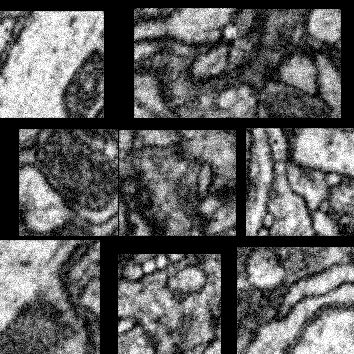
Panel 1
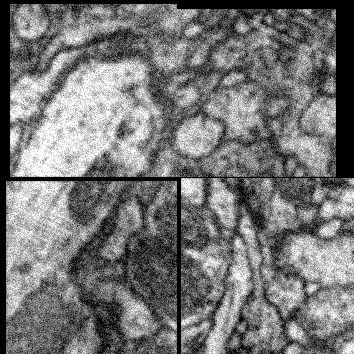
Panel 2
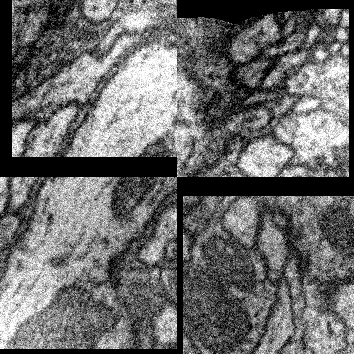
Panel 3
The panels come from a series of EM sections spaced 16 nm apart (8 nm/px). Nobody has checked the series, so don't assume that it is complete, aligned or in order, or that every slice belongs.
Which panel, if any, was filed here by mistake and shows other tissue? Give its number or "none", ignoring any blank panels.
none

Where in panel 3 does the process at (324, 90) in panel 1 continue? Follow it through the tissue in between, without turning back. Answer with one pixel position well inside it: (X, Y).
(273, 242)

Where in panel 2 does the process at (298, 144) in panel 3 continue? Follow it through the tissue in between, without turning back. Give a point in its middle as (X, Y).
(243, 109)

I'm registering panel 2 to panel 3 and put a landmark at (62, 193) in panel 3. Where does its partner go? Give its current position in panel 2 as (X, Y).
(21, 200)

